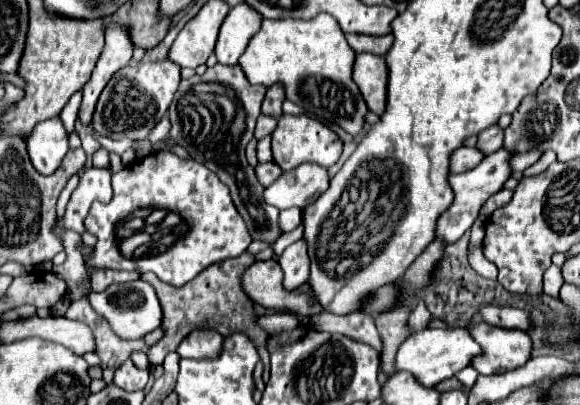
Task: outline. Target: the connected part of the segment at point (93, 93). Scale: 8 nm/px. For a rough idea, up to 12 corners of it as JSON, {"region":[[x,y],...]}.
{"region":[[108,28],[106,46],[82,90],[78,118],[90,126],[100,92],[132,60],[124,28]]}

